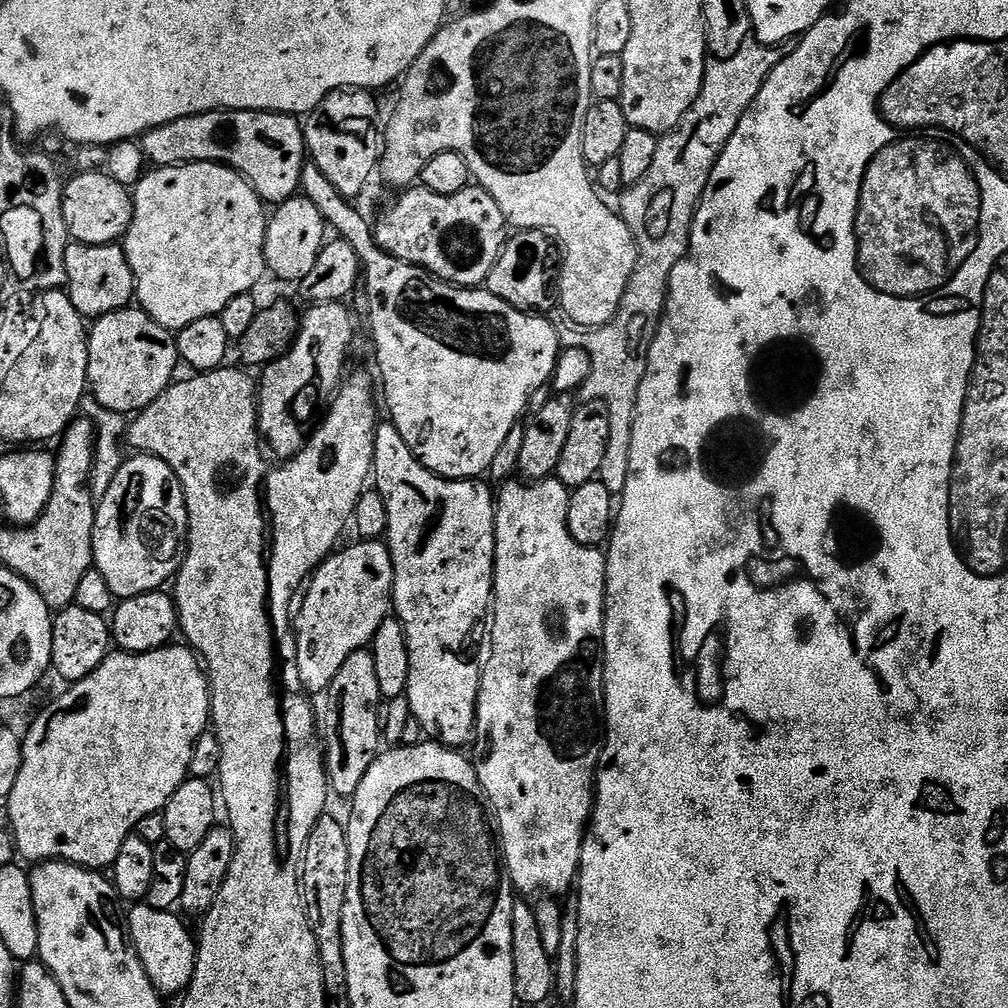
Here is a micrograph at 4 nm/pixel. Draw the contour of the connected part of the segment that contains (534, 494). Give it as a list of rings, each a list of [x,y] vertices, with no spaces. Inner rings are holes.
[[[513,478],[505,480],[499,485],[498,495],[495,497],[496,502],[496,577],[494,578],[494,586],[492,587],[492,610],[490,613],[490,625],[492,624],[492,653],[487,653],[484,660],[484,673],[480,679],[480,693],[478,694],[478,702],[476,703],[476,730],[474,733],[474,749],[476,748],[476,756],[474,755],[474,767],[476,777],[484,791],[485,801],[490,805],[491,811],[494,813],[494,824],[498,829],[498,848],[502,853],[504,867],[512,880],[512,887],[517,893],[528,894],[524,892],[540,892],[536,894],[547,894],[549,897],[556,898],[561,894],[567,893],[568,887],[575,885],[578,880],[580,871],[580,855],[582,854],[582,846],[584,845],[584,833],[588,831],[588,825],[592,819],[592,806],[594,803],[594,793],[596,791],[596,770],[600,766],[600,750],[604,747],[604,738],[606,735],[606,721],[604,719],[604,654],[602,651],[602,641],[604,638],[604,591],[606,590],[606,566],[608,561],[605,553],[600,548],[584,548],[578,542],[574,542],[574,538],[568,529],[568,497],[570,489],[566,485],[555,478],[544,480],[533,480],[531,482],[521,482],[519,479]],[[560,613],[563,622],[563,641],[558,642],[550,636],[550,633],[545,630],[546,614]]]

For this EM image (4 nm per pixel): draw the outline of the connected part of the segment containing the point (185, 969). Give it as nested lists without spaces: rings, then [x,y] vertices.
[[[146,902],[129,907],[126,912],[128,934],[136,948],[138,958],[161,997],[179,997],[188,991],[196,969],[197,941],[188,933],[188,928],[172,910],[158,910]]]

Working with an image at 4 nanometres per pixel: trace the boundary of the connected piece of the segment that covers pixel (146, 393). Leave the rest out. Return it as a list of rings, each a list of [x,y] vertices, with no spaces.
[[[139,306],[119,308],[117,312],[99,317],[91,325],[88,333],[88,388],[91,399],[106,410],[121,414],[139,414],[145,411],[167,388],[172,387],[177,379],[176,364],[180,363],[176,336],[168,329],[158,326],[158,322],[154,322],[154,318],[147,316]]]

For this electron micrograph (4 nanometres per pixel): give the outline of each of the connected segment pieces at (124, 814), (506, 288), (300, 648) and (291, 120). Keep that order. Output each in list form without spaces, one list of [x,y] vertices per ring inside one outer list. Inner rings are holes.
[[[165,646],[155,648],[152,652],[122,652],[119,650],[108,654],[103,662],[84,680],[65,687],[65,692],[57,700],[52,700],[32,720],[28,733],[23,733],[24,761],[22,770],[18,770],[18,782],[14,782],[14,790],[10,790],[6,801],[8,820],[12,839],[16,842],[16,851],[21,857],[43,862],[45,860],[67,860],[69,864],[78,864],[81,868],[104,870],[112,866],[118,858],[122,844],[128,836],[139,829],[142,818],[155,812],[163,813],[170,798],[189,779],[190,758],[194,754],[194,745],[204,732],[209,731],[212,714],[212,692],[208,689],[208,673],[199,656],[191,647],[172,648]]]
[[[520,230],[512,235],[507,237],[498,262],[494,262],[494,270],[490,270],[486,281],[487,291],[493,292],[502,298],[502,302],[514,306],[520,312],[551,313],[551,308],[555,309],[558,304],[557,249],[546,232]]]
[[[380,540],[359,543],[353,548],[333,551],[312,573],[303,593],[304,601],[302,596],[295,609],[296,665],[305,693],[327,693],[346,658],[360,648],[368,648],[378,626],[389,619],[394,570],[387,543]]]
[[[203,112],[144,133],[142,147],[145,157],[161,168],[173,164],[226,164],[245,176],[268,206],[284,204],[301,191],[306,161],[304,129],[301,121],[287,112]]]

